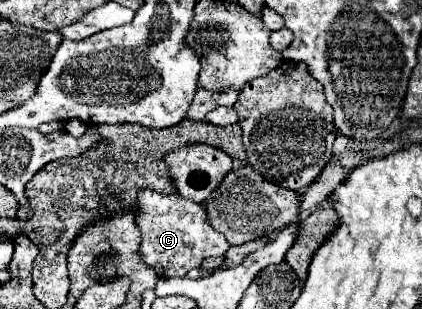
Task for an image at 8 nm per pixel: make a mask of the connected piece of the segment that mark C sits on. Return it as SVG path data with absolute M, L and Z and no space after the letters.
M138 189L138 215L136 225L140 229L140 259L156 271L158 277L186 277L194 267L200 267L204 259L218 257L228 251L224 235L212 229L204 207L174 195L164 195L154 189Z

